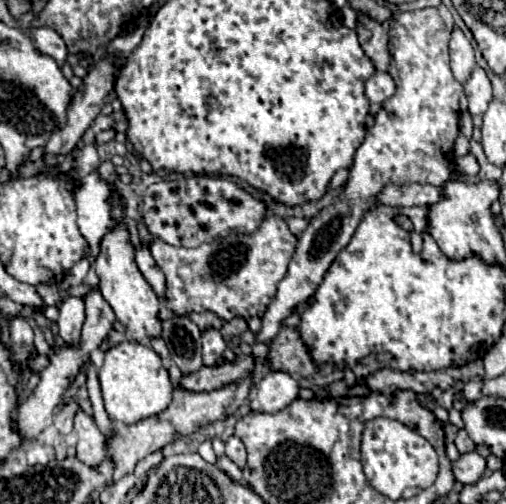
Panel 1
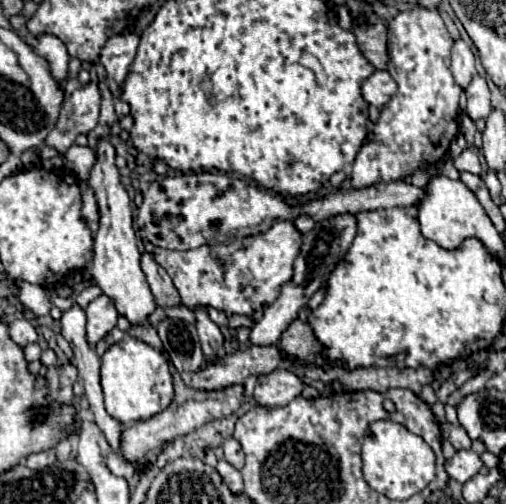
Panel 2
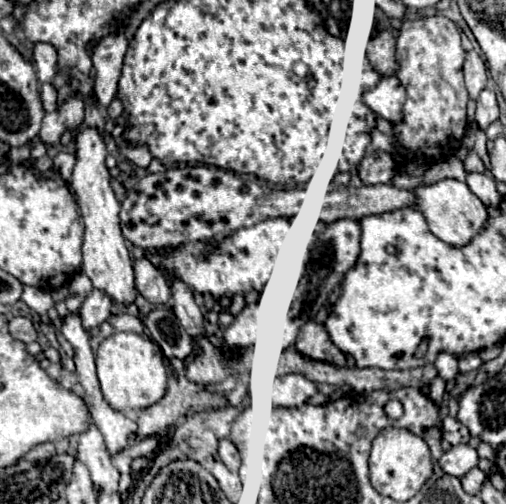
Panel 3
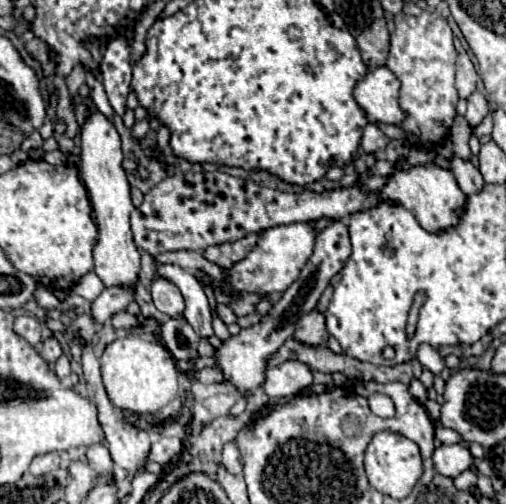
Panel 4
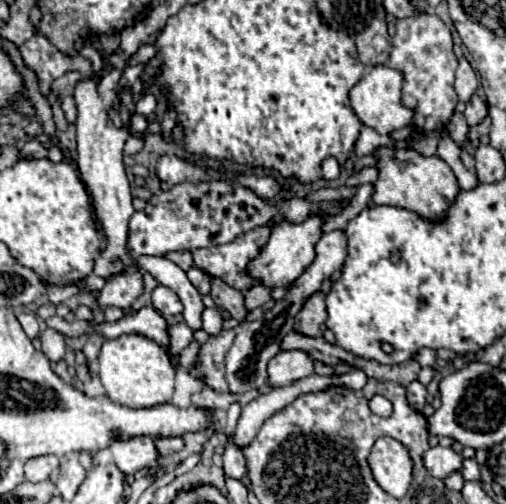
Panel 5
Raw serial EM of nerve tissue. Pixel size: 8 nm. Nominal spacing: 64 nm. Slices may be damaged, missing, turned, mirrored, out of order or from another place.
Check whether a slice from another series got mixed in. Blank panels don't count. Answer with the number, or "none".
none

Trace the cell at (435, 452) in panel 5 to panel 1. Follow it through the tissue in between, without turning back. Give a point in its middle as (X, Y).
(469, 468)

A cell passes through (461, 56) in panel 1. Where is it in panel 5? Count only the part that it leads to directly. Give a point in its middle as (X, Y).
(466, 84)

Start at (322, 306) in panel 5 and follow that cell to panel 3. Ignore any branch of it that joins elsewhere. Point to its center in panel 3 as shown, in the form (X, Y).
(313, 340)

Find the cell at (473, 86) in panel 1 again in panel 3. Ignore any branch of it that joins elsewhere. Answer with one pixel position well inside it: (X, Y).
(487, 108)

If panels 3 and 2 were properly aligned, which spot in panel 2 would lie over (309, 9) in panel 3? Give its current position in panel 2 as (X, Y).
(315, 1)

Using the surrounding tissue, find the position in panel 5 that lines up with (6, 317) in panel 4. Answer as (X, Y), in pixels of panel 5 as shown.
(4, 315)

